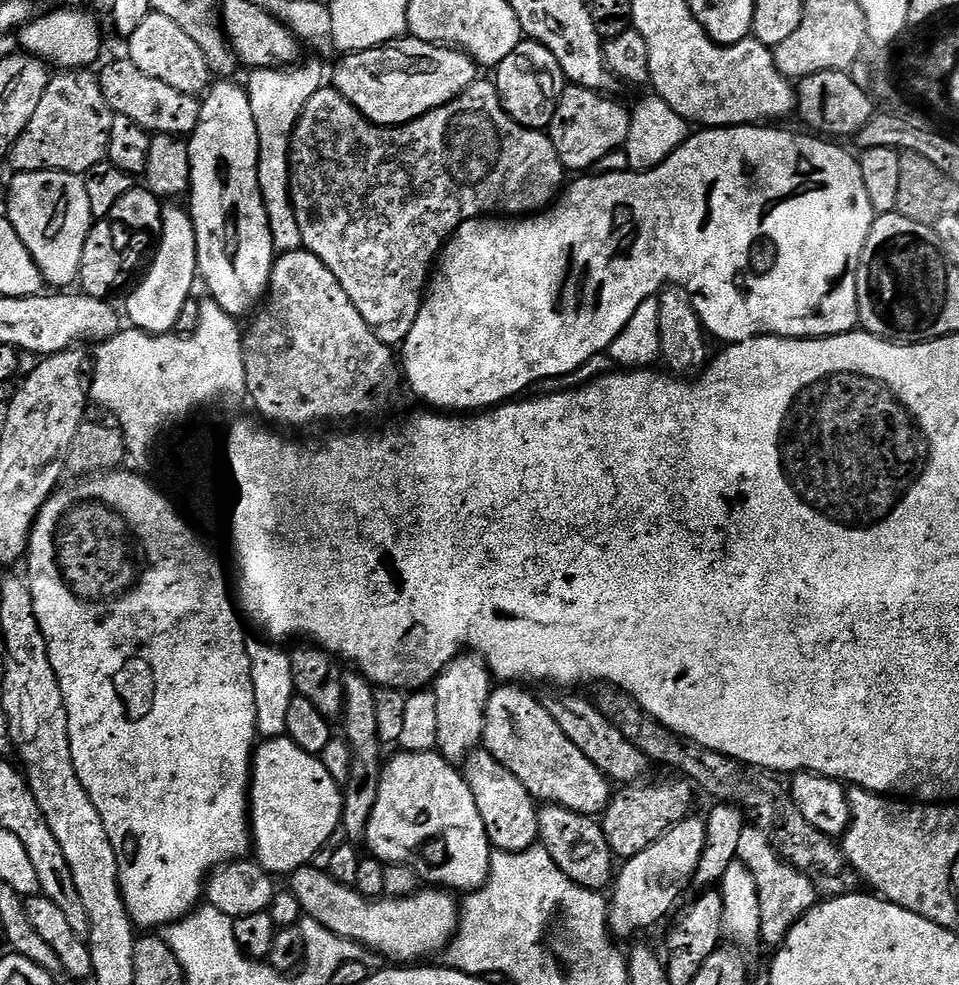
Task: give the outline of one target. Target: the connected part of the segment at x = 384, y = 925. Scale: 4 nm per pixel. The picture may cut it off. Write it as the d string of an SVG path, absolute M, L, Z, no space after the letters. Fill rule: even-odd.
M287 735L276 740L264 740L261 745L256 752L256 781L252 784L252 840L256 843L255 859L260 867L269 874L297 871L292 876L290 891L297 896L303 908L303 915L322 922L326 930L342 938L364 945L375 955L377 952L378 955L385 956L388 962L399 962L408 966L413 962L423 961L420 960L423 956L432 956L435 952L436 955L443 953L456 935L456 925L460 922L458 900L451 891L421 890L406 900L373 898L363 896L355 887L339 884L327 871L300 868L303 864L310 863L320 851L323 853L329 847L328 839L341 827L340 815L344 804L338 804L338 798L344 798L344 793L341 785L337 784L326 770L321 757L311 756L294 741L289 740Z

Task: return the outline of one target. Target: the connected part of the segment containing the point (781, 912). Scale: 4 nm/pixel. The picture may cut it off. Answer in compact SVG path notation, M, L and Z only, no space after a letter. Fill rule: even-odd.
M746 826L738 838L738 854L736 858L744 863L750 870L750 874L754 874L754 882L758 882L758 902L760 903L760 939L766 945L779 946L784 943L788 937L789 930L792 929L800 919L809 912L817 903L818 893L816 887L810 882L810 878L804 873L799 872L797 868L793 868L780 857L771 840L768 839L768 833L759 826Z

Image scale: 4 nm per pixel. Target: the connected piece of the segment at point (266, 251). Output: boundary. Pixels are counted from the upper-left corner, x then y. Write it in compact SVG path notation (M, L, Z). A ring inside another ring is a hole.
M228 78L213 83L200 100L198 126L188 140L192 171L190 215L196 231L198 276L208 287L207 295L216 300L226 314L243 318L265 299L278 245L270 234L266 206L258 186L258 126L254 126L254 110L250 110L247 91L232 83L236 82Z

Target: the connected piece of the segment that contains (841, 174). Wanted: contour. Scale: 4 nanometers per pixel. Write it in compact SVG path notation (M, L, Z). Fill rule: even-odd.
M780 126L700 130L697 136L696 133L689 135L677 152L667 156L649 172L627 170L584 174L563 189L558 202L535 214L523 218L477 218L462 222L462 226L449 236L434 265L418 318L414 318L414 326L410 326L410 334L406 334L402 345L402 376L407 387L409 384L413 394L425 400L429 409L443 410L448 414L475 414L523 397L531 384L539 380L556 380L559 376L571 377L596 355L607 353L633 318L639 304L663 292L666 286L675 286L690 294L694 310L705 329L723 342L749 340L755 336L819 338L853 331L860 323L856 285L851 279L840 279L855 269L874 219L870 197L866 194L866 185L862 183L860 161L855 155L843 152L836 145L839 143L812 134L795 136L776 127Z

